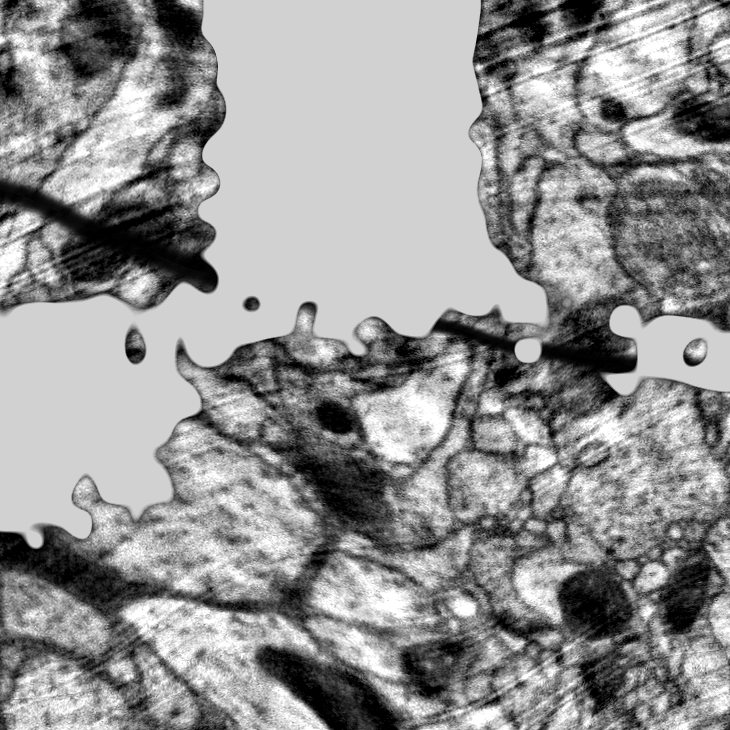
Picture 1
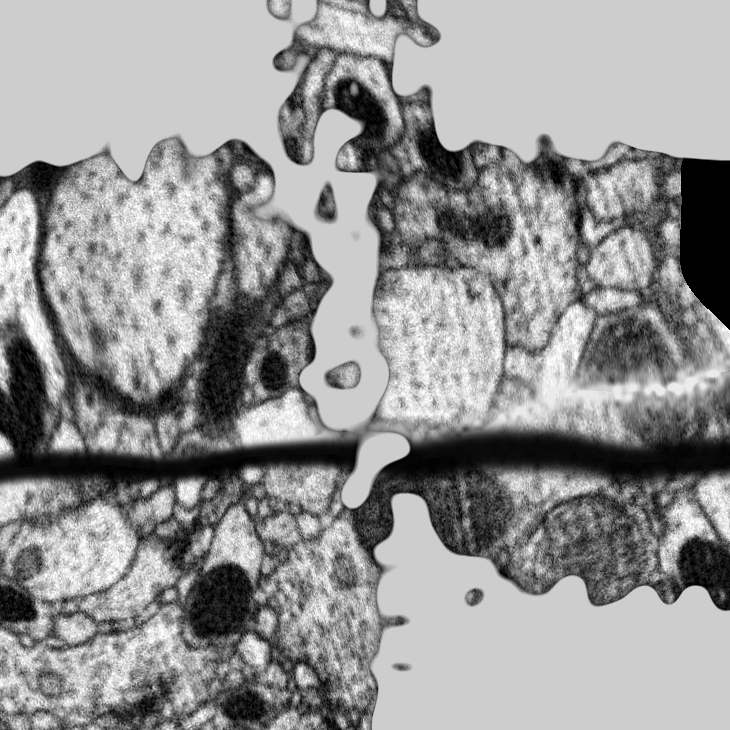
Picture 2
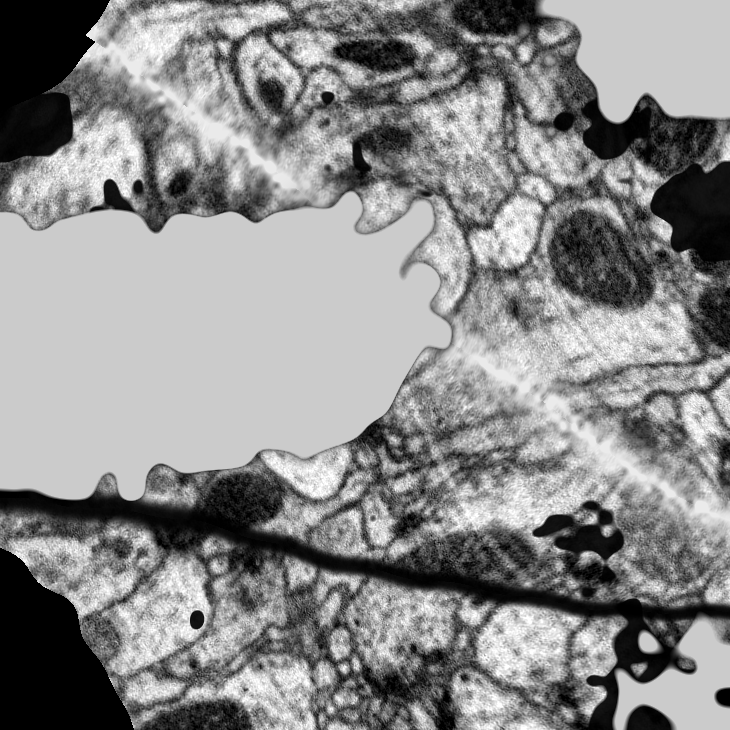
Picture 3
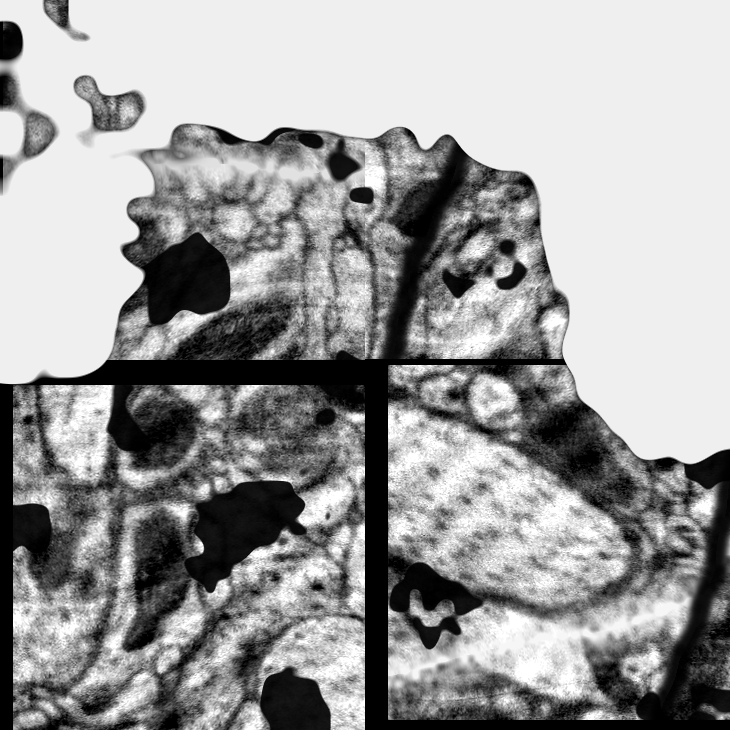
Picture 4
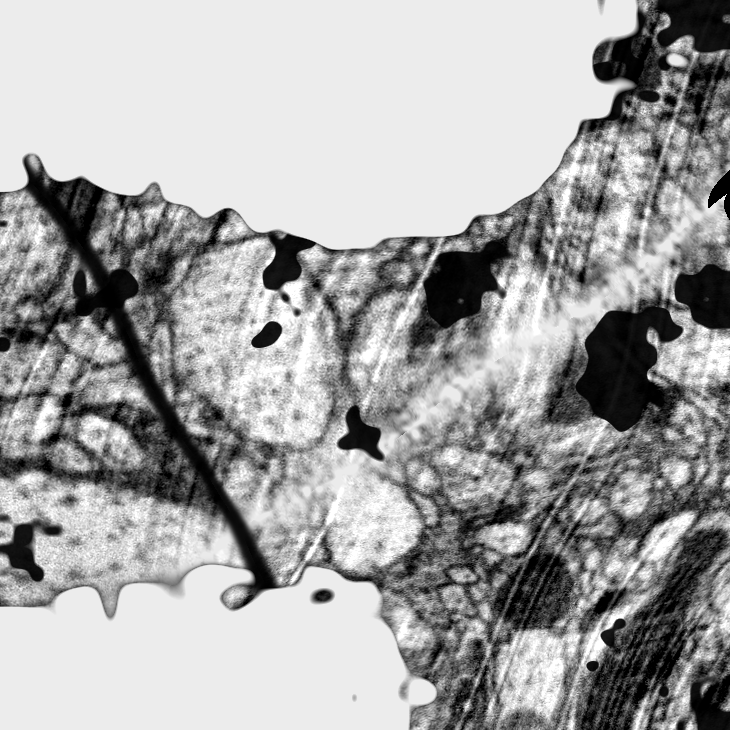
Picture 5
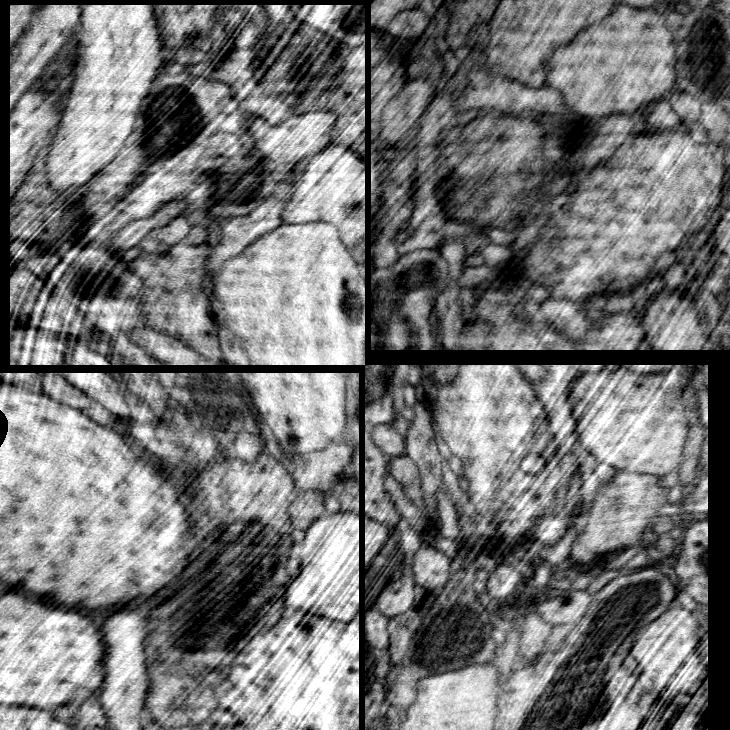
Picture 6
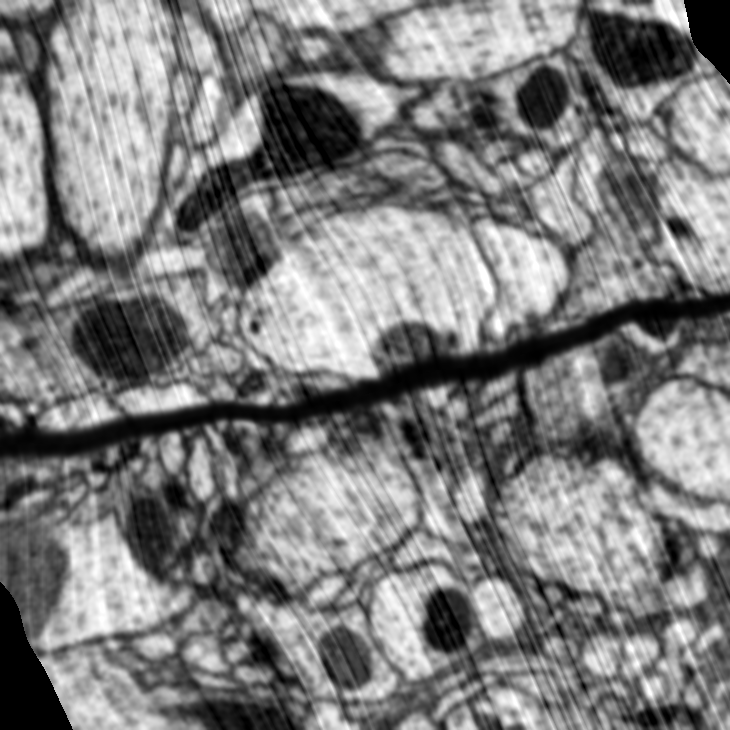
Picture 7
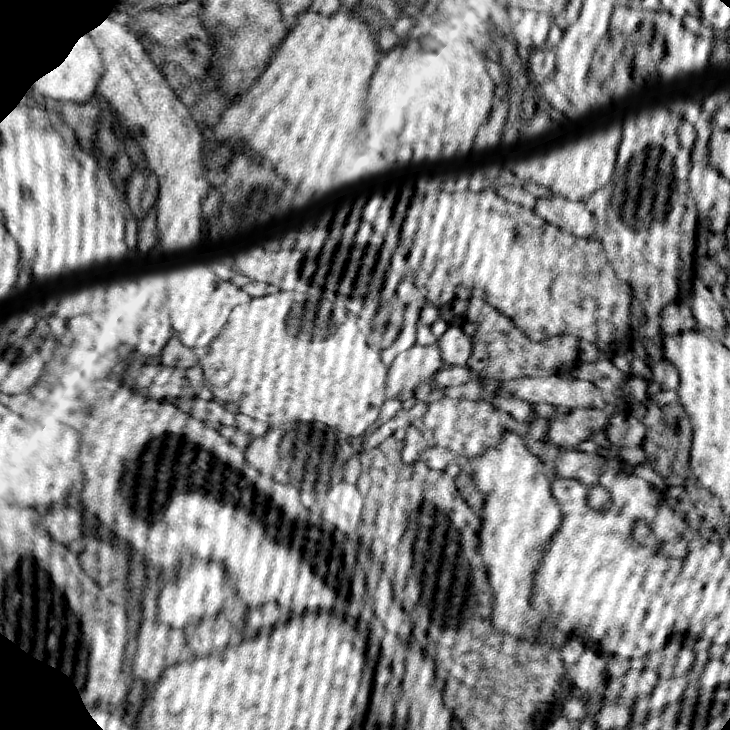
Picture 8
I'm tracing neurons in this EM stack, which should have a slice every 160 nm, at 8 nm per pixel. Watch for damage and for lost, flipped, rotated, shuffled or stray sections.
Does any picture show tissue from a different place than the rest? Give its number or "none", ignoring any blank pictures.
none

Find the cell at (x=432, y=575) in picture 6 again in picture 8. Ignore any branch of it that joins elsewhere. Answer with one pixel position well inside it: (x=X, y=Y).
(x=564, y=390)

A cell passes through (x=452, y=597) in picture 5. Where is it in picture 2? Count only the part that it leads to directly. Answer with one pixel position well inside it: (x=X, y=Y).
(x=145, y=517)

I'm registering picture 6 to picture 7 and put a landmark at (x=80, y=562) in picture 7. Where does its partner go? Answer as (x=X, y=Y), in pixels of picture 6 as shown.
(x=439, y=716)

